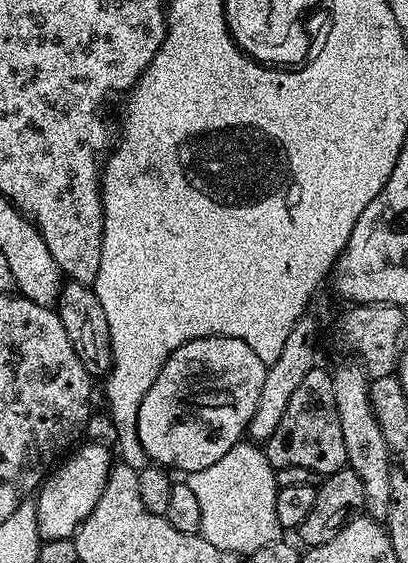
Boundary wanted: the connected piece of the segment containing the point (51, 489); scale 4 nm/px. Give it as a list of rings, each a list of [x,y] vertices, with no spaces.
[[[84,443],[61,460],[62,468],[60,463],[57,469],[47,474],[36,492],[35,519],[38,522],[38,534],[43,540],[71,538],[88,517],[88,513],[92,513],[96,501],[100,499],[100,493],[104,491],[112,466],[111,448],[109,451],[102,443]]]

